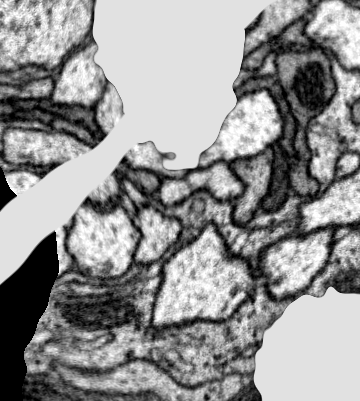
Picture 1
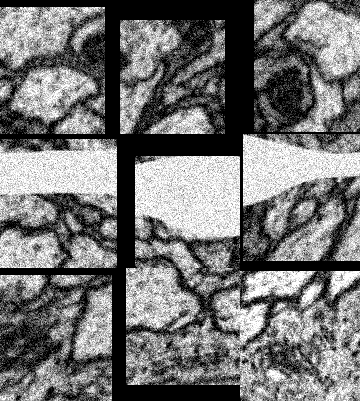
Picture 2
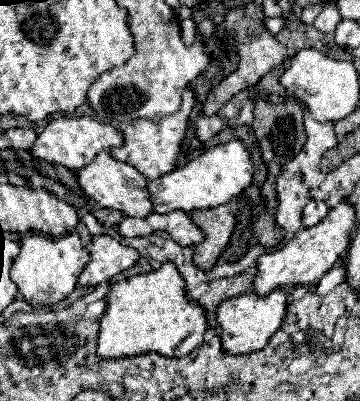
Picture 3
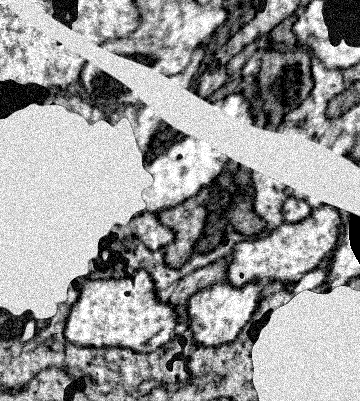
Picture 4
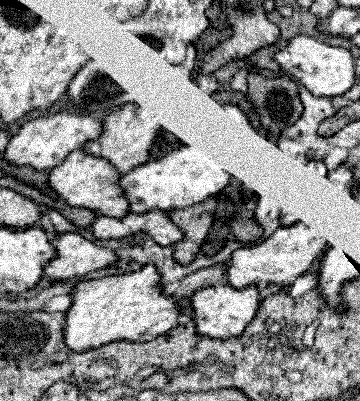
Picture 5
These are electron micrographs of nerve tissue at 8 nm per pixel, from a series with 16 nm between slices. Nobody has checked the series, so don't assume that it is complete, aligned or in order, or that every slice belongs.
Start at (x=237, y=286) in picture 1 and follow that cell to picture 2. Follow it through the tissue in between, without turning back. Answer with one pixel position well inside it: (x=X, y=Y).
(x=148, y=294)

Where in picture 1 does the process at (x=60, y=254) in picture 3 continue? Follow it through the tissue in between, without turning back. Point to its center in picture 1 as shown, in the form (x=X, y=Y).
(x=104, y=247)

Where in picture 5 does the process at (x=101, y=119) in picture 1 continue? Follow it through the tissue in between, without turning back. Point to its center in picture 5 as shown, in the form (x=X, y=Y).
(x=89, y=183)

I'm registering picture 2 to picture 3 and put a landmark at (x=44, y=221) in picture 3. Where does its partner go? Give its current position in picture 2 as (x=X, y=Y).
(x=23, y=215)

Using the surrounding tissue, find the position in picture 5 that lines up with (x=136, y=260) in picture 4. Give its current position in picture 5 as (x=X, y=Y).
(x=145, y=254)

